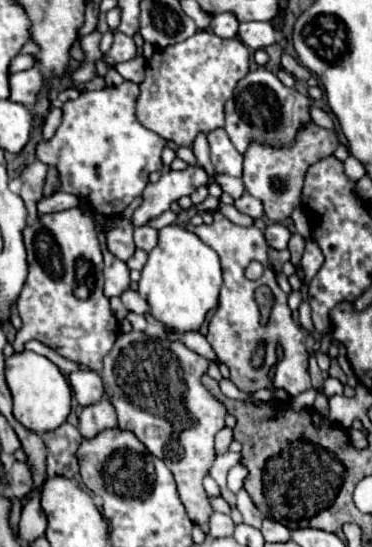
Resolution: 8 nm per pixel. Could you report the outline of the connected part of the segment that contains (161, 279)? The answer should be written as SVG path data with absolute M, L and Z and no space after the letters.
M170 224L158 232L158 246L148 254L148 262L142 268L138 292L150 304L150 314L164 326L176 332L196 332L208 310L218 304L220 284L222 270L218 254L194 232L186 230L184 226Z

